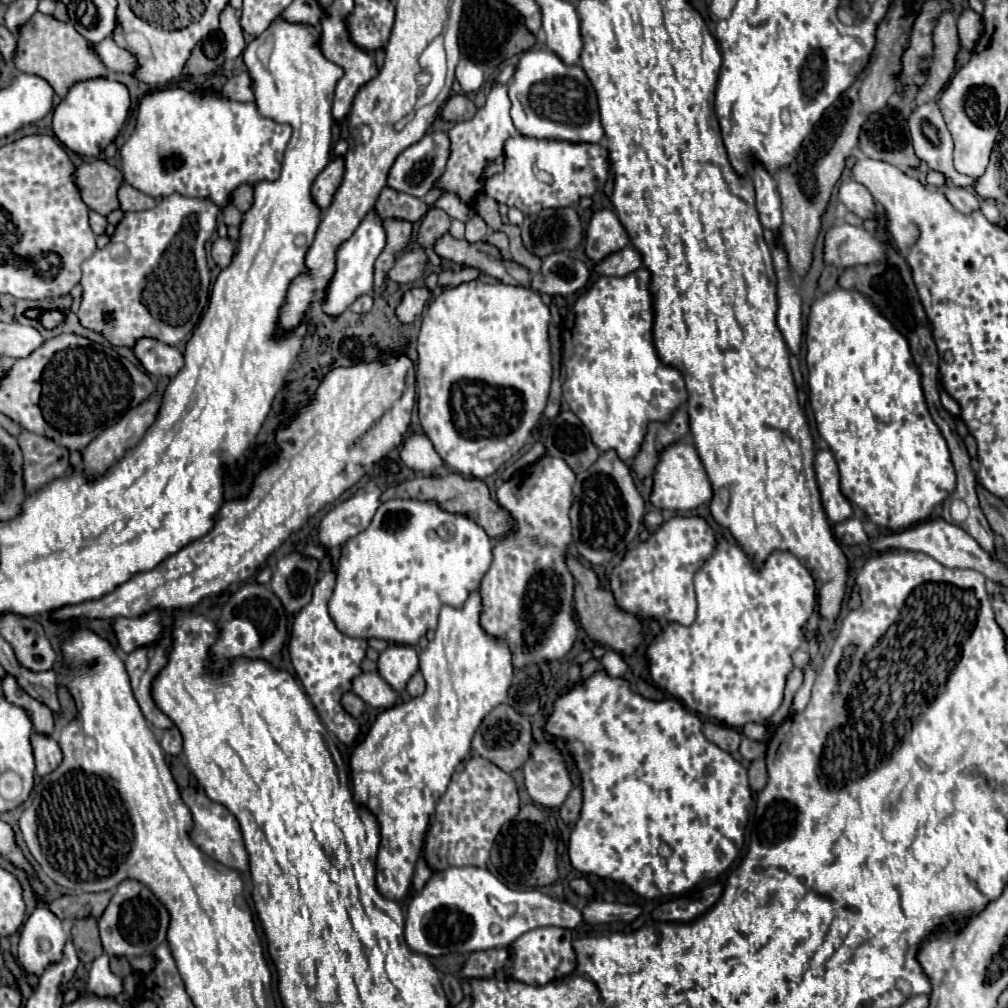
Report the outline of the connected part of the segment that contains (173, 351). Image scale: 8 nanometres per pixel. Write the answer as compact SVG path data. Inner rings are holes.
M140 339L134 351L144 369L156 377L174 377L184 363L182 353L176 347L164 345L156 339Z

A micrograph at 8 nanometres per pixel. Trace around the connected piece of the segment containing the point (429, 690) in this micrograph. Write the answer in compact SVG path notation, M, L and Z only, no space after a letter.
M474 589L462 607L442 607L434 639L420 653L420 671L426 679L426 691L408 703L398 703L376 717L364 741L350 757L354 799L368 807L380 825L380 851L376 863L376 885L386 899L400 901L409 893L416 859L422 847L430 815L436 801L448 787L456 765L470 753L470 741L482 719L500 703L506 701L510 683L514 679L514 663L510 645L504 639L492 637L480 625L482 597Z

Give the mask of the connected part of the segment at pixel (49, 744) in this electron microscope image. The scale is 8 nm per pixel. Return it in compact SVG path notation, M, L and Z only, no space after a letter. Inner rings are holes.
M34 731L32 733L32 747L34 747L34 759L36 759L36 773L40 777L48 775L62 763L62 751L54 737Z

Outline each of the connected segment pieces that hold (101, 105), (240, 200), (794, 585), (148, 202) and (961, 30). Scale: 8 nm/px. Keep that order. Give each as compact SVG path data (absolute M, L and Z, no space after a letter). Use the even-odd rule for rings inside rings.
M90 79L72 85L62 103L54 109L52 129L62 145L82 157L98 157L120 133L130 109L128 89L110 79Z
M242 185L242 187L238 187L236 191L234 191L234 197L232 197L234 201L234 205L242 211L242 213L246 213L250 207L252 207L252 203L254 203L254 189L250 187L250 185Z
M716 535L714 553L698 569L696 593L696 621L690 627L668 621L662 633L650 641L646 659L652 681L684 707L734 729L768 719L782 705L788 673L794 669L792 653L804 645L804 629L816 607L816 583L810 571L788 551L772 551L758 569L740 545Z
M128 183L120 185L118 199L120 199L120 209L122 211L142 211L142 209L150 209L150 207L156 205L156 201L150 195L130 187Z
M964 9L960 19L958 19L958 39L960 39L960 45L968 51L972 51L976 39L980 37L980 33L984 31L984 25L982 25L982 17L978 13L974 13L972 9Z

